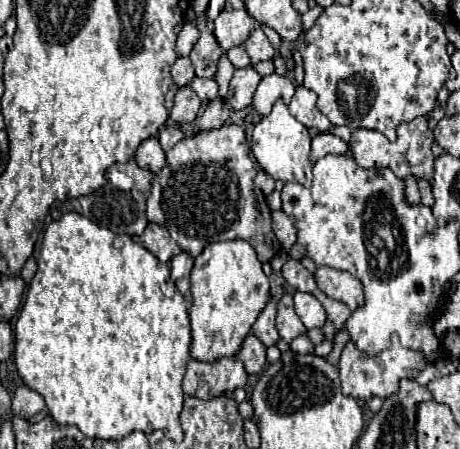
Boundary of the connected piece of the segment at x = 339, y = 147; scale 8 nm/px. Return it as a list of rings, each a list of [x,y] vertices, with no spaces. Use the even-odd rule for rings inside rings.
[[[318,133],[314,139],[312,139],[312,153],[310,153],[310,159],[312,163],[318,161],[320,157],[328,155],[328,153],[334,153],[334,155],[344,155],[348,151],[348,143],[332,133]]]

